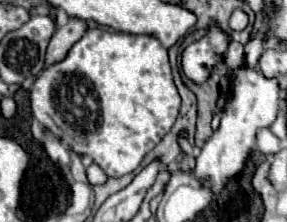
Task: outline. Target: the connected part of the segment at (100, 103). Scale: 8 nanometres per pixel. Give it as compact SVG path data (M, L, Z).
M86 30L64 60L46 66L30 90L32 114L76 154L90 156L110 178L138 168L142 158L172 128L180 94L176 90L168 52L154 34Z

